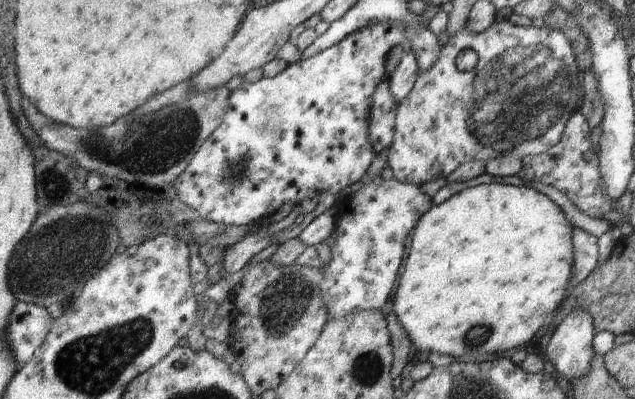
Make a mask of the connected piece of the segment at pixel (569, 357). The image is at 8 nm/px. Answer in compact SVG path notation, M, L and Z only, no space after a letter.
M574 310L556 327L547 345L546 355L548 355L550 363L554 365L554 369L558 371L560 377L564 375L572 383L573 380L580 379L589 372L592 358L596 353L592 349L594 337L596 337L596 333L593 319L586 310Z

